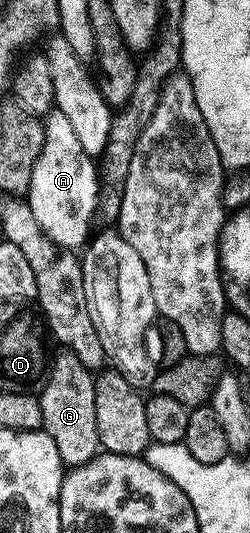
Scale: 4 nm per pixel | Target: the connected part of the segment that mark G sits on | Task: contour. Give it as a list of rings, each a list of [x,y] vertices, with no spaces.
[[[63,353],[54,355],[51,375],[38,400],[43,413],[42,431],[51,437],[53,444],[57,444],[64,467],[70,468],[94,458],[101,447],[95,411],[95,378],[75,353]]]

